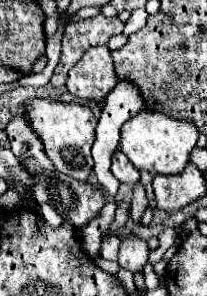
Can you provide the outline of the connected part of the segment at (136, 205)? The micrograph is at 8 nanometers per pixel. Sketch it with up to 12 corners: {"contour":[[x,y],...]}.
{"contour":[[135,183],[131,217],[141,219],[149,201],[141,183]]}

